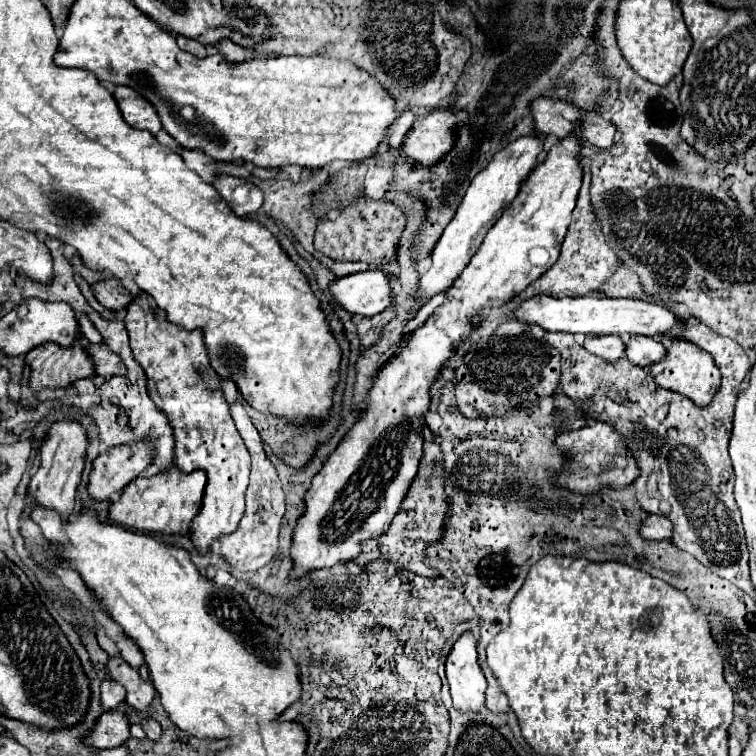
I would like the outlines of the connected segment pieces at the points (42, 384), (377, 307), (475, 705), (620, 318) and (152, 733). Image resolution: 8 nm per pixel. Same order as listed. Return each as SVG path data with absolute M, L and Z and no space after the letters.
M80 334L76 338L76 342L68 348L60 348L58 344L40 344L40 348L34 348L32 352L26 354L26 364L30 366L32 374L30 374L30 388L34 392L40 392L40 390L46 390L46 388L68 388L74 380L78 378L88 378L88 376L94 376L94 362L90 360L88 352L84 350L82 346L82 340L84 336Z
M380 270L338 278L332 284L332 294L342 308L358 316L376 316L394 304L390 280Z
M464 632L446 656L446 678L458 710L480 710L484 706L486 678L478 664L476 646L476 636L472 632Z
M536 294L524 300L512 314L526 326L540 326L546 332L570 332L570 334L644 334L644 336L660 336L668 334L674 326L678 326L678 318L660 304L644 302L638 298L592 298L592 296L576 296L576 298L554 298L548 294Z
M144 718L144 720L140 722L140 726L142 726L142 730L146 732L146 736L152 738L152 740L160 738L160 734L162 734L162 728L160 728L160 724L158 724L154 718Z

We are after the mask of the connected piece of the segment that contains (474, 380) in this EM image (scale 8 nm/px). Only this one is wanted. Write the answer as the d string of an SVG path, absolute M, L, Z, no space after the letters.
M530 334L494 336L472 348L454 372L456 402L466 418L484 414L502 416L506 408L514 408L522 402L534 402L556 392L560 382L560 352L546 340Z

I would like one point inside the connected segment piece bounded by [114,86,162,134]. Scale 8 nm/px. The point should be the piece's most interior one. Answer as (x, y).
(139, 113)

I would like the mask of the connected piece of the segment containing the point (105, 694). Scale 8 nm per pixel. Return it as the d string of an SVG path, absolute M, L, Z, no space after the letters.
M104 680L104 684L102 684L102 706L104 706L104 710L116 708L118 704L124 702L124 698L126 698L124 686L120 686L112 680Z

